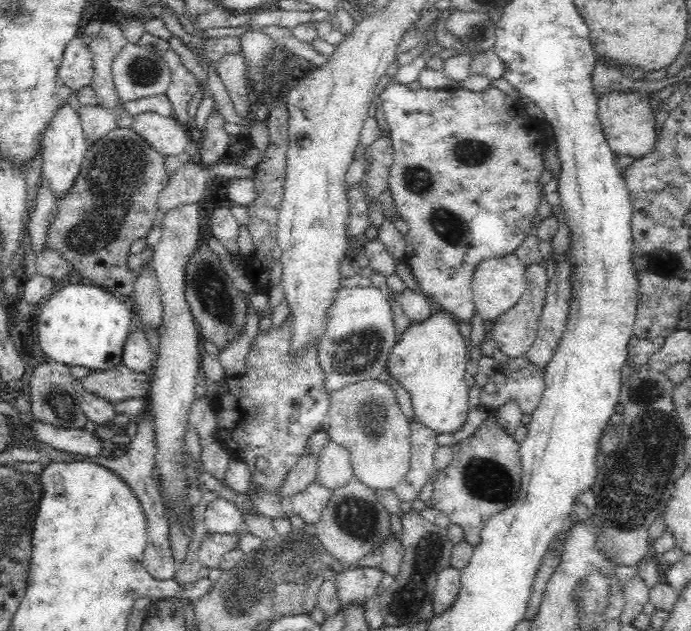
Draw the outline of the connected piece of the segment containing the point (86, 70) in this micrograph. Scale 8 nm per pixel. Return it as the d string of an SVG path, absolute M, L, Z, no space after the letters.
M77 37L66 48L59 67L60 84L78 92L91 86L95 78L93 55L89 46Z

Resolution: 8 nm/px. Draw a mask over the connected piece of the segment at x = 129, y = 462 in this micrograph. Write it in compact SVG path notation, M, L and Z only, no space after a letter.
M139 414L136 416L131 428L131 441L125 447L125 454L122 456L113 456L107 459L100 456L90 457L92 461L96 461L108 469L112 469L122 476L128 485L134 490L136 496L140 500L144 513L146 514L148 531L146 548L143 552L144 569L161 582L171 582L175 576L177 566L175 564L174 554L170 546L170 528L165 512L165 505L158 491L158 481L152 477L152 470L155 467L154 455L156 452L154 440L154 423L151 414Z

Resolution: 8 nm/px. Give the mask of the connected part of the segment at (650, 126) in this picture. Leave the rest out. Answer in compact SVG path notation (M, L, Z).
M623 91L608 92L598 97L598 117L614 155L640 159L652 153L658 143L659 135L656 134L656 116L649 98L640 93Z

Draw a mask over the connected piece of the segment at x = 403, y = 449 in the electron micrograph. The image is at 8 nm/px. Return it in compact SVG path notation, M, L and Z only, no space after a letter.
M364 380L347 384L330 394L330 408L326 420L332 441L348 450L353 476L372 491L394 490L406 478L411 460L410 423L400 411L396 395L390 384L379 380Z

